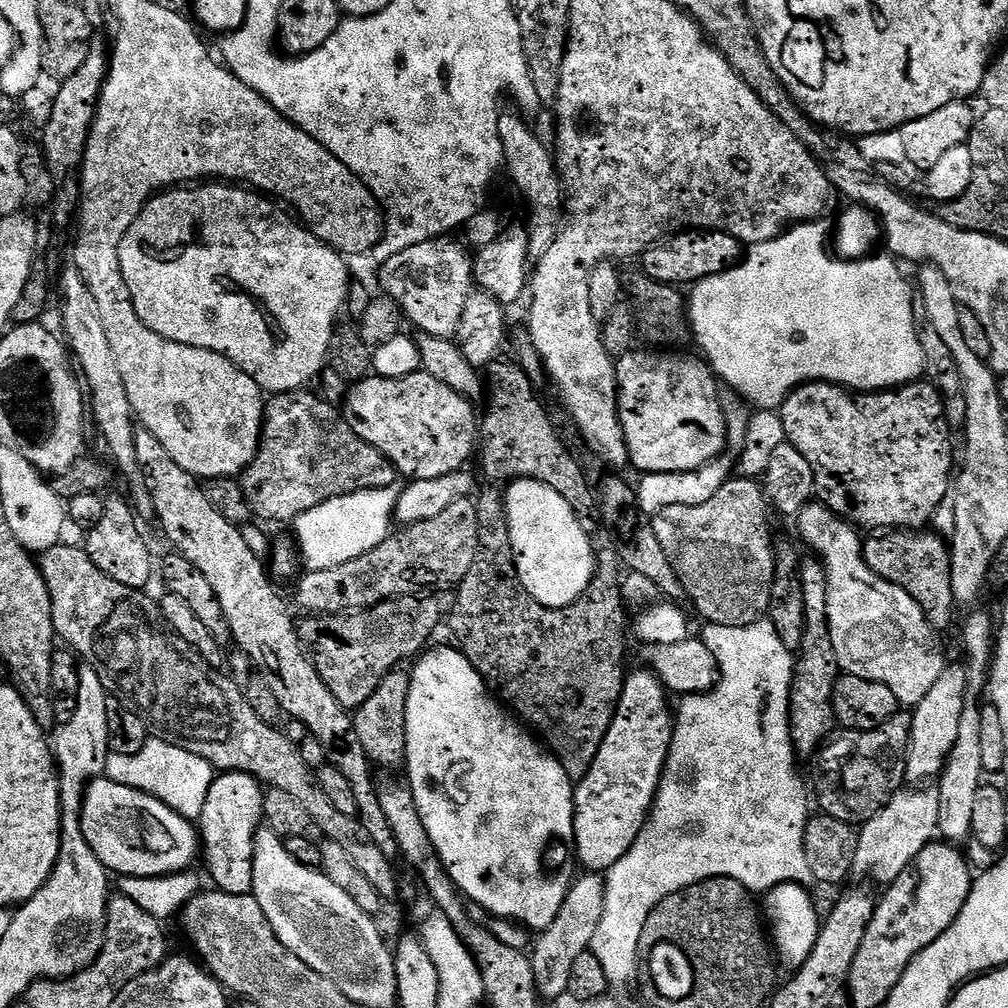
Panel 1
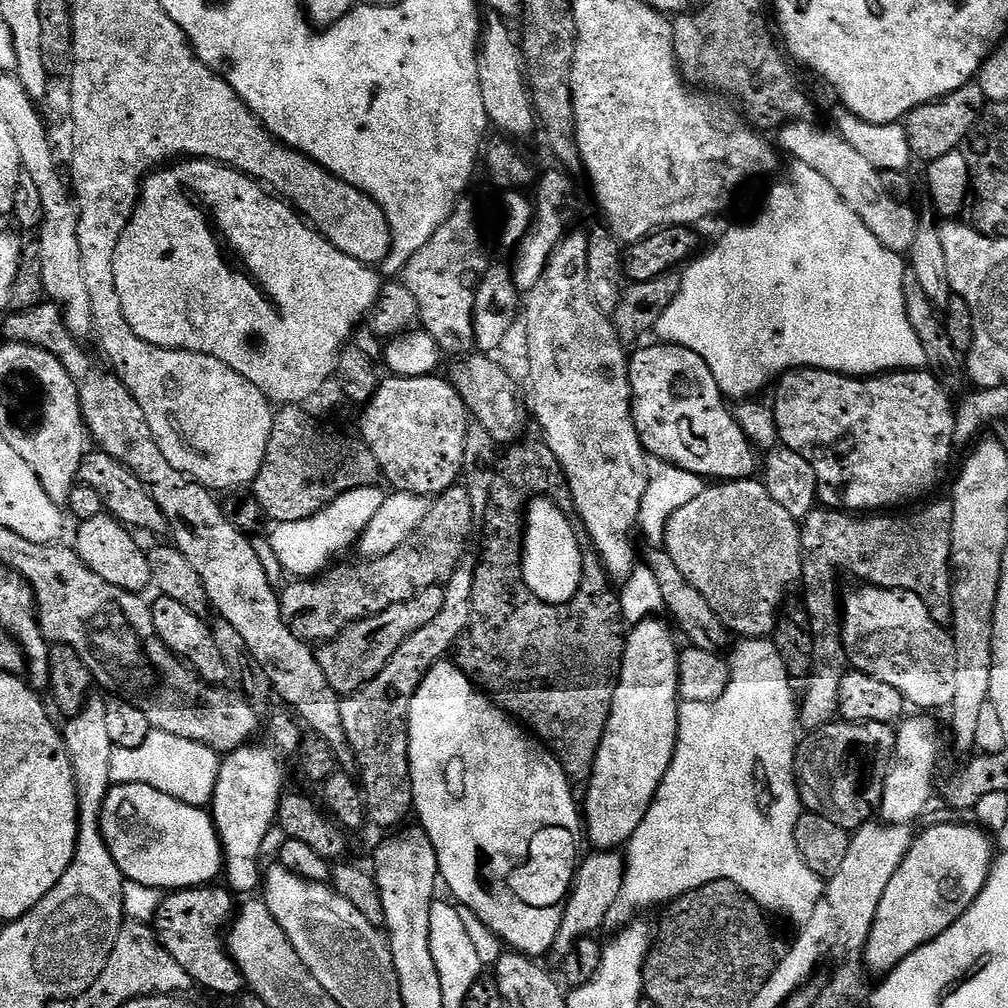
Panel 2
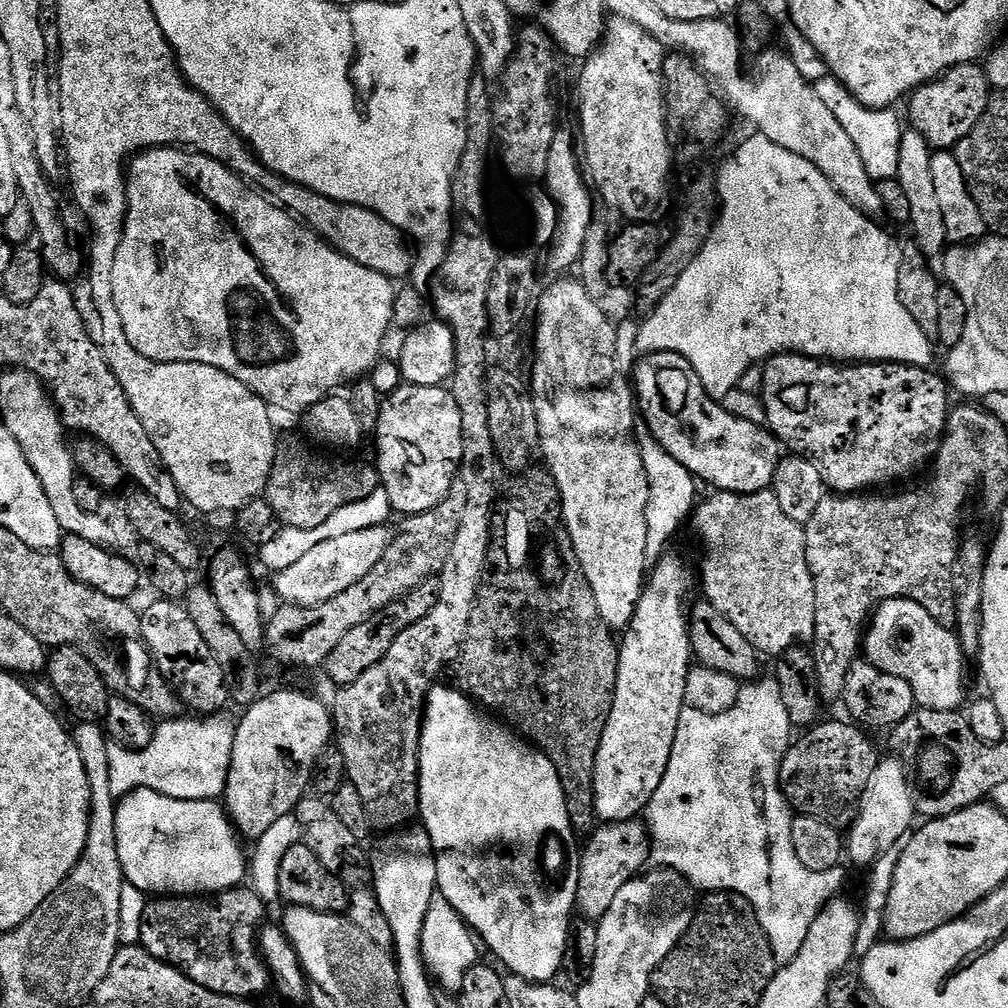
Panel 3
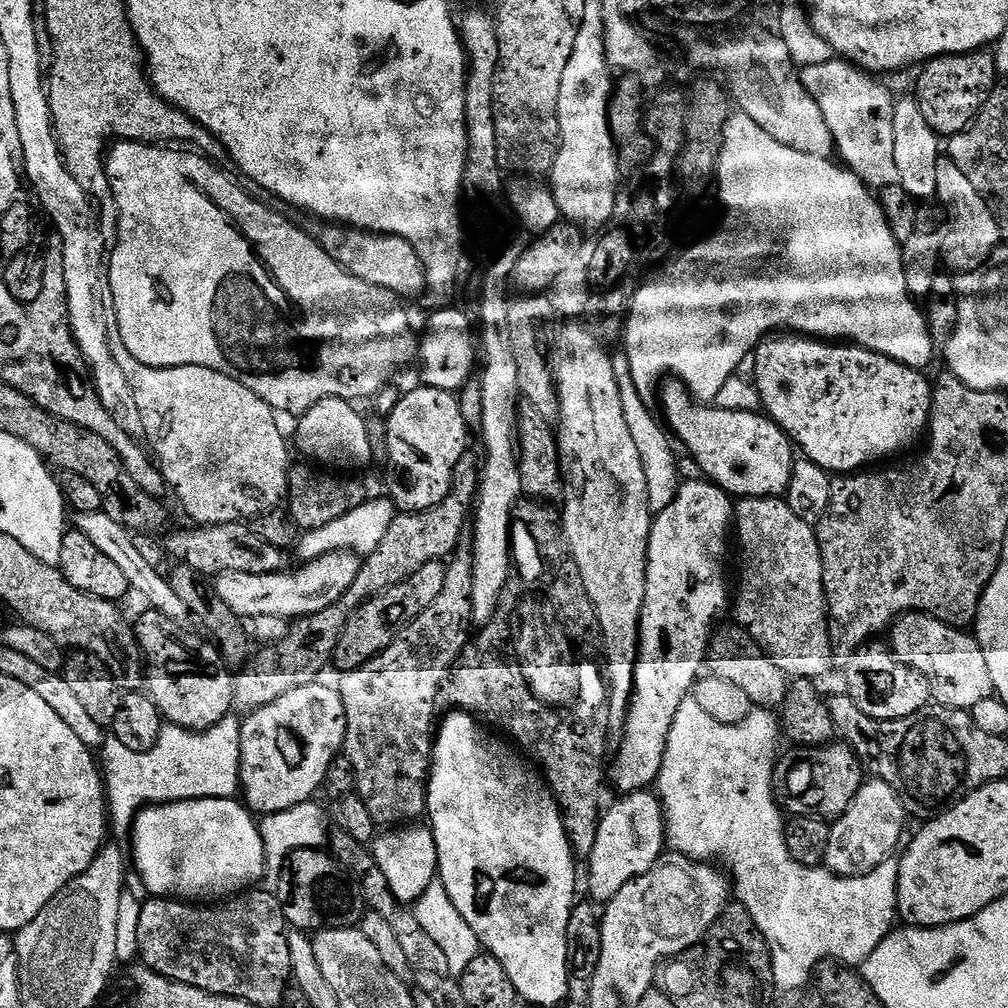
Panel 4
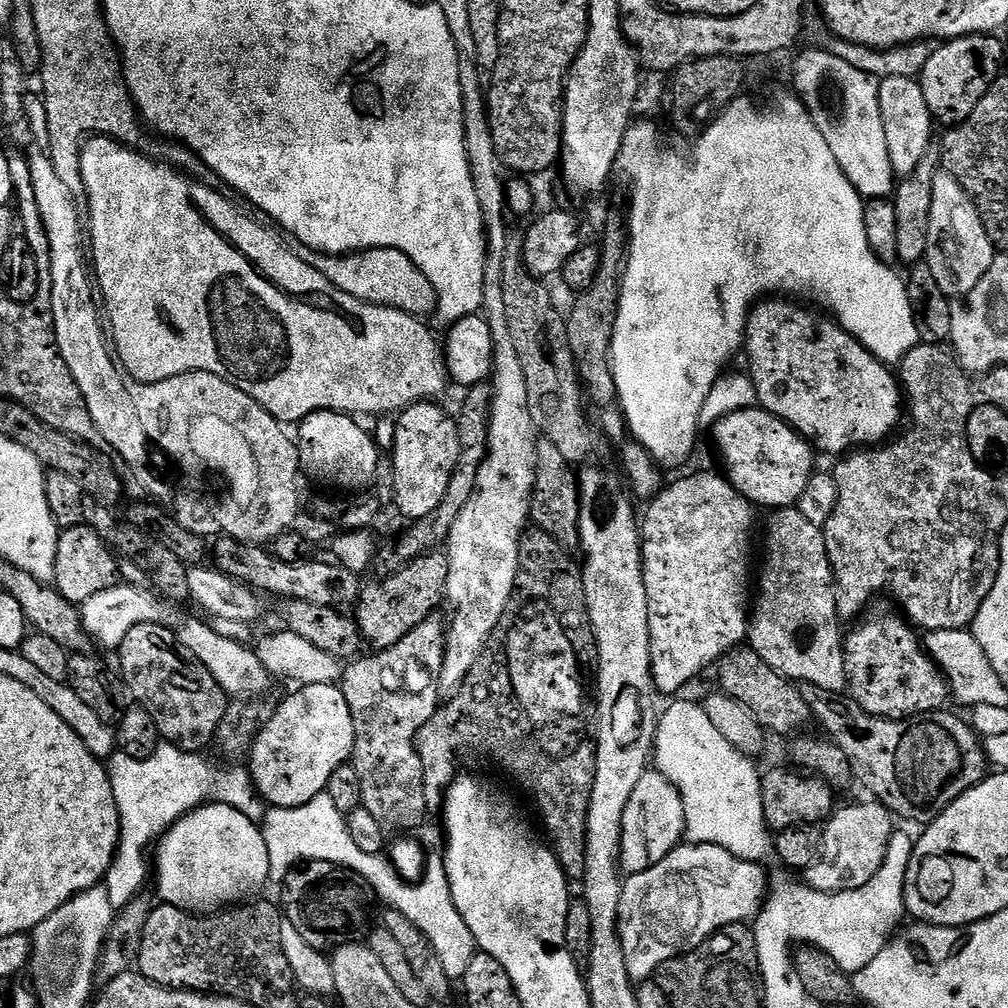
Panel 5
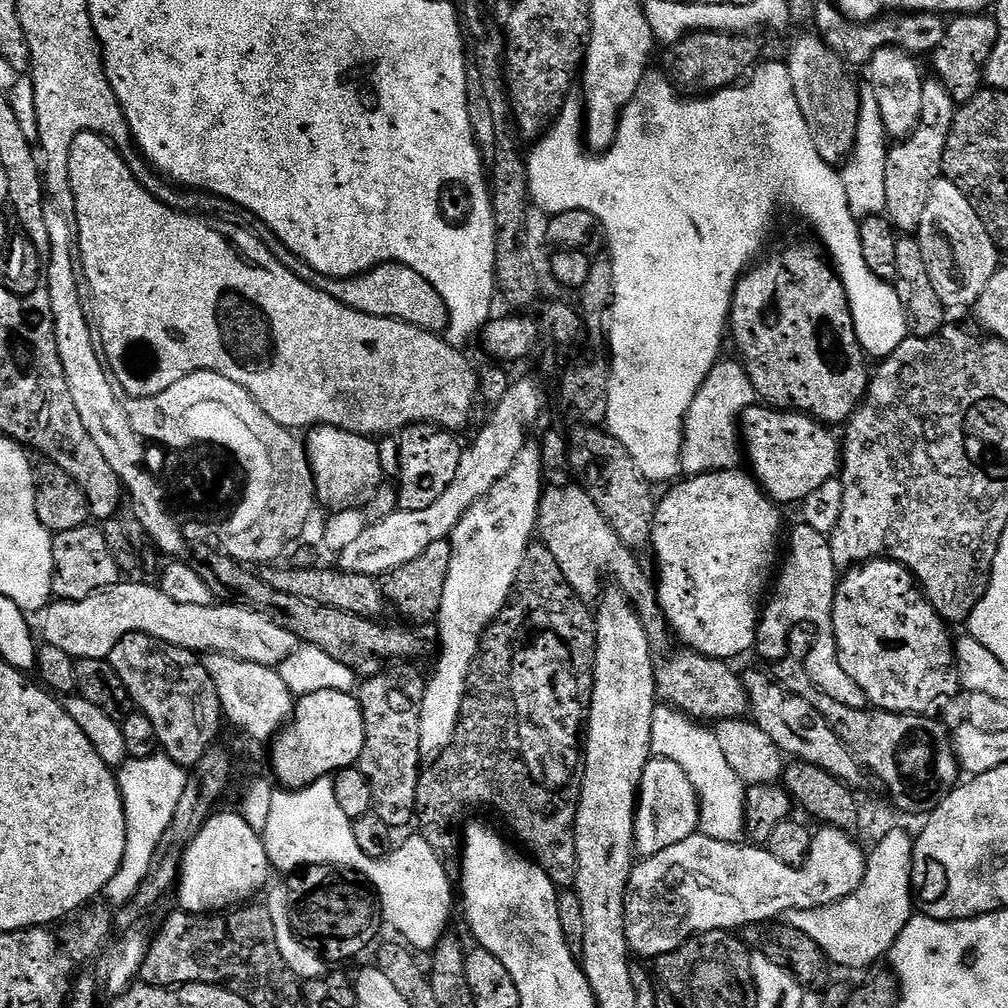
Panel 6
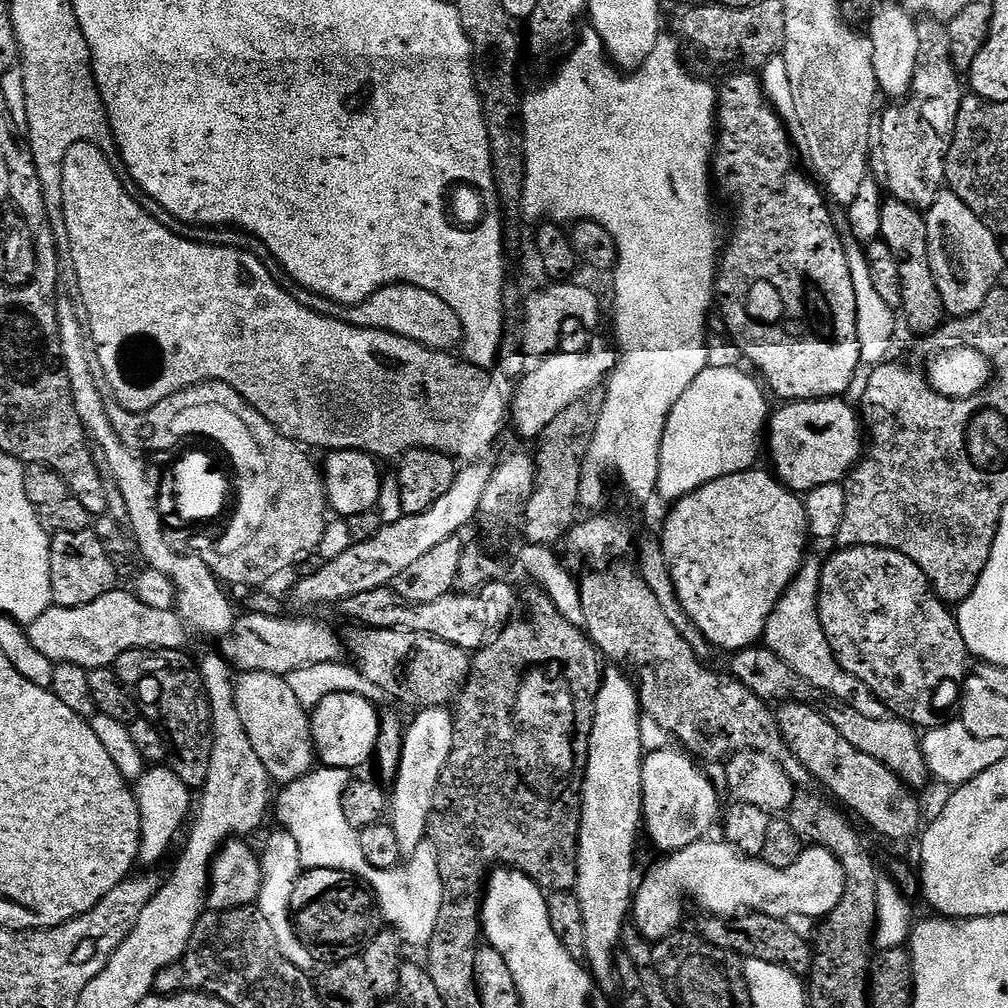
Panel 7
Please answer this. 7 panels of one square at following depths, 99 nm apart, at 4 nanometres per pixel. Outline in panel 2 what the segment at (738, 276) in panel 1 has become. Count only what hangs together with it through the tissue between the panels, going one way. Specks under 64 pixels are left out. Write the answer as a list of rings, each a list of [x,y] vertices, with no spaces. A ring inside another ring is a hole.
[[[793,163],[791,167],[788,180],[769,190],[768,197],[764,200],[764,209],[749,224],[734,225],[705,256],[697,255],[683,269],[685,272],[680,280],[680,289],[669,299],[668,308],[661,314],[654,329],[661,341],[694,350],[694,354],[698,354],[698,358],[702,358],[702,362],[706,362],[706,366],[710,368],[721,396],[732,402],[743,402],[755,397],[760,394],[756,392],[762,391],[768,383],[769,387],[773,381],[794,368],[821,368],[827,372],[842,372],[846,376],[863,378],[897,370],[920,370],[928,363],[926,350],[922,350],[922,342],[918,342],[918,334],[914,334],[906,314],[906,298],[903,294],[905,257],[882,246],[882,242],[878,242],[878,238],[874,238],[874,234],[866,230],[866,222],[862,222],[862,218],[858,218],[858,214],[854,214],[854,210],[850,210],[846,202],[842,202],[838,190],[834,190],[834,186],[830,186],[830,182],[822,178],[822,174],[810,170],[810,166],[805,164]]]

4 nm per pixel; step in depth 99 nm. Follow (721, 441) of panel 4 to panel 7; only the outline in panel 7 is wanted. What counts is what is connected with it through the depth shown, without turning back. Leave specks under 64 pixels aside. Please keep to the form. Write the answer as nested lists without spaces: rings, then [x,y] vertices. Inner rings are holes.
[[[844,398],[793,400],[781,403],[781,408],[769,415],[766,452],[772,455],[771,467],[785,488],[806,494],[818,486],[841,483],[856,467],[862,455],[862,421],[857,409],[846,401]]]

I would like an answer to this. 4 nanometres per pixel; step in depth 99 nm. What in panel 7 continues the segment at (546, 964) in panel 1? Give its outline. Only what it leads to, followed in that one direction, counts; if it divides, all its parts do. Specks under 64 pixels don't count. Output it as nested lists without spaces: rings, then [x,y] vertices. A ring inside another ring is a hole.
[[[669,746],[649,752],[644,757],[642,766],[642,782],[644,783],[644,815],[642,817],[642,828],[652,839],[652,844],[656,848],[661,848],[661,853],[677,852],[694,842],[705,839],[712,827],[717,827],[718,817],[721,815],[720,796],[717,785],[708,778],[707,771],[697,763],[687,751],[676,746]]]

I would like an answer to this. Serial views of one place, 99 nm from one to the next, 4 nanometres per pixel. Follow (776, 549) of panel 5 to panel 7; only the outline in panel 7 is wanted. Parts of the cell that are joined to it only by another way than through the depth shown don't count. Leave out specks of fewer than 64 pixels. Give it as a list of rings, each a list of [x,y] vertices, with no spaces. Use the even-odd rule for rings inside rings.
[[[809,555],[805,559],[798,574],[790,582],[790,586],[784,591],[778,606],[774,606],[766,622],[762,637],[763,647],[778,654],[778,658],[782,658],[782,662],[789,664],[802,678],[806,678],[806,682],[810,682],[815,688],[835,700],[846,702],[848,707],[858,710],[858,714],[863,714],[866,718],[889,719],[889,710],[880,701],[878,694],[874,694],[874,690],[870,690],[866,682],[842,670],[842,666],[830,650],[830,642],[822,630],[822,622],[818,614],[818,594],[823,569],[821,557]]]

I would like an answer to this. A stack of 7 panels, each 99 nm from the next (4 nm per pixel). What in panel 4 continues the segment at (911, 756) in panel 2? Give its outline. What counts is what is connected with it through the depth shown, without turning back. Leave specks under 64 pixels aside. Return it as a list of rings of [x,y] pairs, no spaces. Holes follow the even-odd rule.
[[[875,778],[865,779],[846,814],[838,817],[830,827],[830,842],[824,855],[828,871],[836,876],[870,874],[870,870],[874,870],[901,847],[900,835],[904,832],[904,820],[904,807],[893,788]]]

